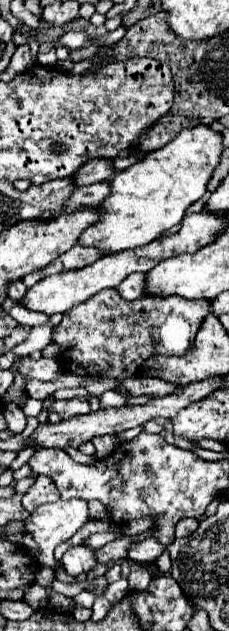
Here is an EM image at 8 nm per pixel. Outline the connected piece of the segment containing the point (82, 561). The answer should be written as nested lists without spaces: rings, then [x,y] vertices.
[[[76,546],[76,548],[70,548],[64,554],[64,572],[68,576],[76,578],[76,576],[80,576],[82,572],[88,572],[94,566],[96,566],[96,560],[94,560],[94,550],[92,548]]]

